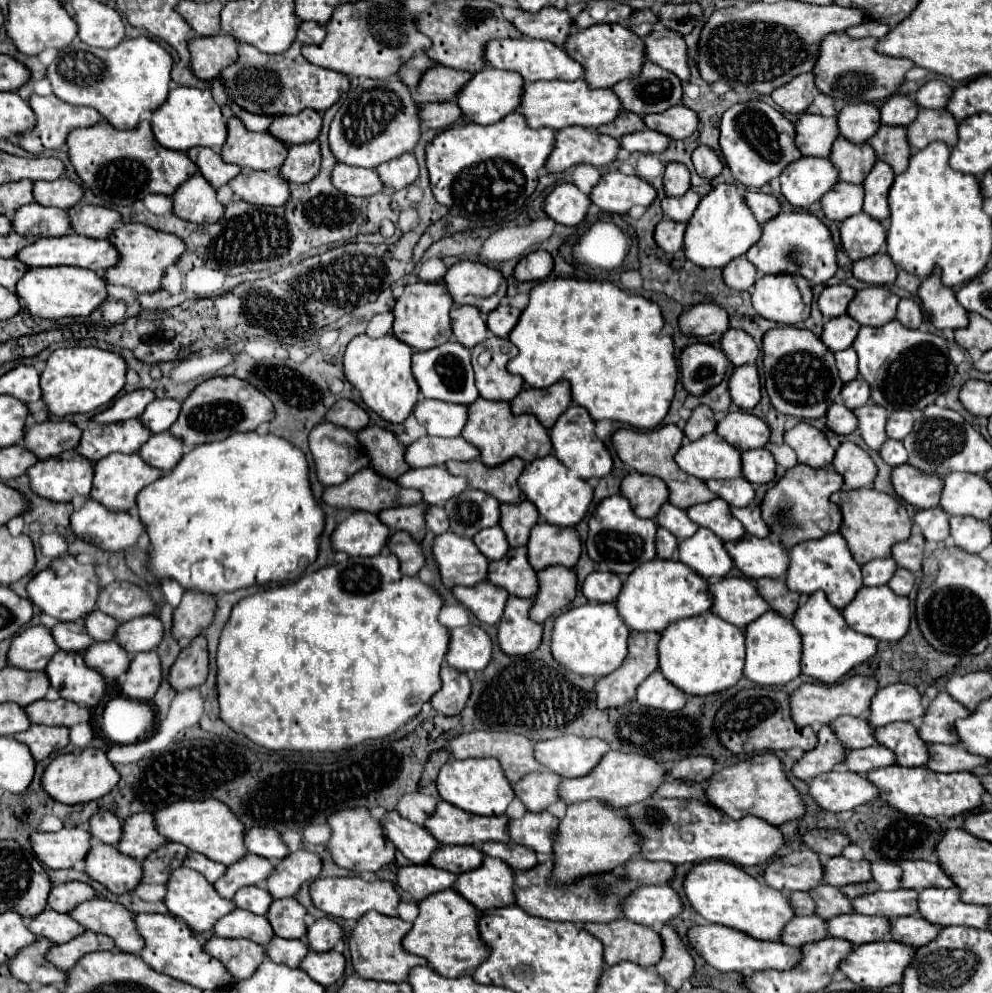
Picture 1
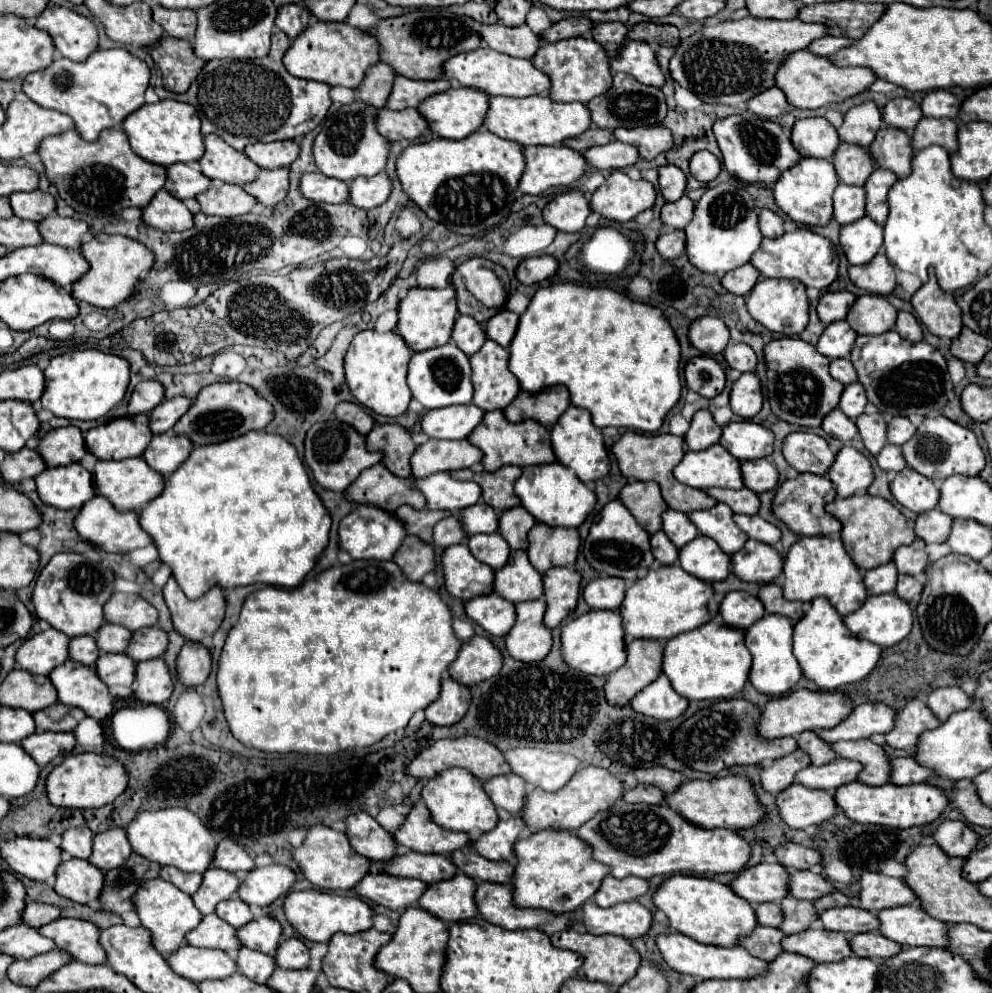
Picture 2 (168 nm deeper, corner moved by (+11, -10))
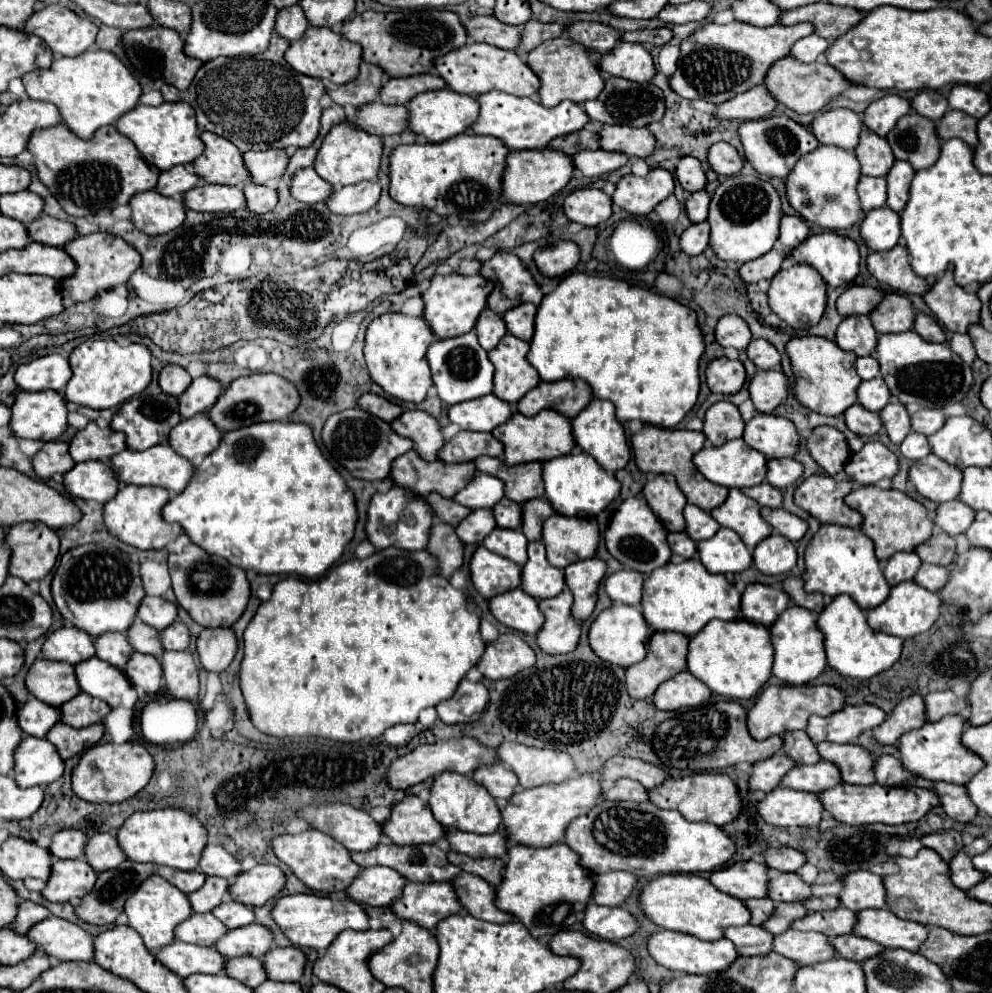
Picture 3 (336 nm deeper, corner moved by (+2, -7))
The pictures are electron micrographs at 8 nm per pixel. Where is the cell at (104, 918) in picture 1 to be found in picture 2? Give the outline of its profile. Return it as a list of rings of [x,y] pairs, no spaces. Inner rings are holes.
[[[59,917],[43,925],[39,933],[53,939],[57,949],[67,951],[75,961],[89,965],[105,963],[103,947],[99,947],[99,927],[89,921]]]

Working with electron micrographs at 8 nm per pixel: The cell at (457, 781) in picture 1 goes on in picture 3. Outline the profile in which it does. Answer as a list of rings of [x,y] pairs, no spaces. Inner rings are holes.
[[[442,772],[434,778],[428,804],[432,808],[434,818],[440,824],[444,824],[448,830],[494,834],[502,824],[502,816],[496,806],[496,800],[492,796],[488,796],[488,790],[482,784],[476,784],[472,778],[462,776],[458,772]]]

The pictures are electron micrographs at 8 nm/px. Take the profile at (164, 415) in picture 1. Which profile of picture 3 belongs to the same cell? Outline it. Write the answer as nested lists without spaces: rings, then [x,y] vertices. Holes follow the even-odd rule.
[[[208,376],[194,378],[192,384],[178,396],[180,416],[190,418],[190,416],[208,412],[208,408],[212,408],[214,402],[218,400],[220,392],[222,392],[222,386],[218,384],[218,380]]]

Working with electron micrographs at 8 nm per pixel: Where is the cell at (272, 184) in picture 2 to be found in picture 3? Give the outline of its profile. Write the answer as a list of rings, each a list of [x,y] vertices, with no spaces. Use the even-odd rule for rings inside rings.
[[[248,182],[244,186],[244,196],[248,202],[248,210],[264,214],[276,208],[278,204],[278,192],[272,186],[264,186],[264,184],[256,184],[256,182]]]

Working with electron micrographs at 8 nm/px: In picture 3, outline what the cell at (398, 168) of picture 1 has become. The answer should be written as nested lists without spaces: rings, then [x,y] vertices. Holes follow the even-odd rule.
[[[360,182],[352,186],[344,186],[334,190],[326,200],[326,206],[334,214],[358,214],[370,210],[382,194],[382,186],[378,182]]]

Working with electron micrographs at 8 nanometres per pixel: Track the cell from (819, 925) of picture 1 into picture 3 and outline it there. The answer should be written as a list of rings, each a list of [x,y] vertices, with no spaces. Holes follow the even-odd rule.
[[[746,924],[740,928],[728,928],[724,936],[736,944],[740,956],[764,956],[772,952],[774,934],[762,926]]]

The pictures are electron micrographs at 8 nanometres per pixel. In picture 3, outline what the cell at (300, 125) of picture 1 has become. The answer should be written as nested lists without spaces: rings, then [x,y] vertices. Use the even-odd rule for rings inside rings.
[[[250,150],[244,154],[244,164],[254,182],[266,184],[284,174],[284,168],[288,166],[288,154],[284,150]]]

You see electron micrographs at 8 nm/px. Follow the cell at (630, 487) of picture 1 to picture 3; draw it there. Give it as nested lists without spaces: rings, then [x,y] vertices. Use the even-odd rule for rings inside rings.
[[[658,474],[656,478],[648,480],[642,490],[642,496],[646,498],[648,506],[652,508],[652,512],[668,532],[684,530],[686,524],[682,510],[686,506],[686,498],[678,490],[672,474]]]

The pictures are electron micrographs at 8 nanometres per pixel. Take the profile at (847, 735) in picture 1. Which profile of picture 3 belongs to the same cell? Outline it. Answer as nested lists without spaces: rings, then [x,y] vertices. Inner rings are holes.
[[[804,730],[786,732],[784,736],[784,754],[794,758],[798,764],[816,764],[820,762],[820,754],[816,752],[816,744]]]

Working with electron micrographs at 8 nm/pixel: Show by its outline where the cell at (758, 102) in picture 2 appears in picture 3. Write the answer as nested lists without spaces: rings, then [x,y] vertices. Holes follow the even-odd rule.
[[[764,84],[750,88],[744,94],[734,96],[732,100],[724,102],[718,106],[716,116],[718,118],[738,118],[738,120],[758,120],[758,118],[768,118],[768,114],[774,112],[776,108],[776,100],[772,100],[772,96],[768,96],[768,88],[764,88]]]

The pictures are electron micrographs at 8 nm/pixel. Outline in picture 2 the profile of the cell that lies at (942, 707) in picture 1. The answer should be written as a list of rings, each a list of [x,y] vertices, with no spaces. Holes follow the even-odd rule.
[[[909,699],[901,711],[895,715],[895,727],[885,733],[885,743],[895,749],[905,749],[911,753],[915,739],[931,727],[937,727],[939,721],[931,715],[923,699]]]

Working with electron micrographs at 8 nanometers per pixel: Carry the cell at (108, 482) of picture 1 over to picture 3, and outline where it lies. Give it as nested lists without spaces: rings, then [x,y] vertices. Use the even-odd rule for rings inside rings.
[[[158,444],[158,446],[152,446],[152,448],[144,450],[144,452],[124,450],[124,452],[116,454],[116,456],[112,456],[110,462],[118,470],[120,482],[136,484],[136,486],[158,486],[158,488],[168,490],[170,496],[180,494],[186,488],[188,480],[192,478],[192,464],[186,458],[178,456],[172,448],[168,448],[168,444]]]

